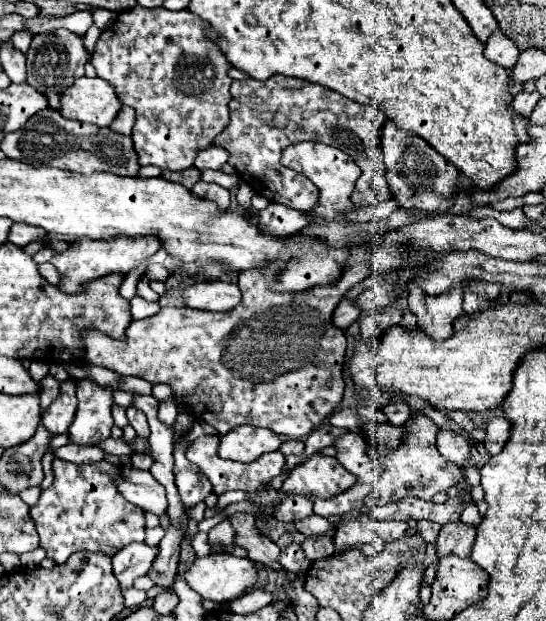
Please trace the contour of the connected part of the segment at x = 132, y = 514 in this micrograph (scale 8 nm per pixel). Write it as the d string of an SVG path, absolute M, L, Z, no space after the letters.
M54 459L52 471L54 483L44 489L40 501L30 507L30 517L36 523L40 545L46 549L48 559L64 563L72 553L78 551L104 553L112 557L124 545L144 541L144 511L124 501L112 481L118 467L104 461L74 465L62 459Z

